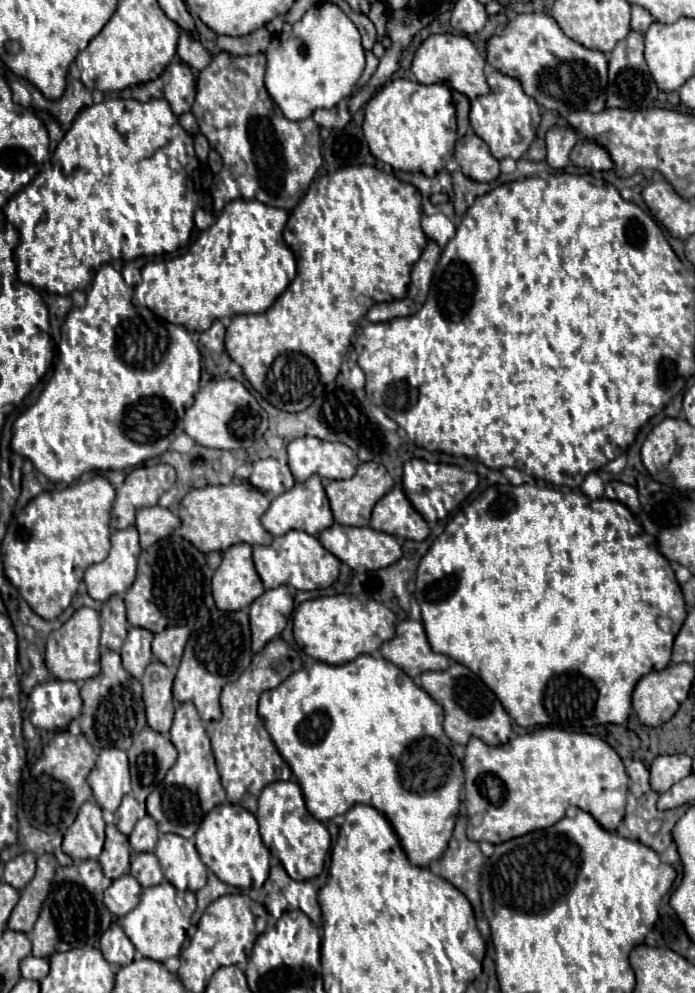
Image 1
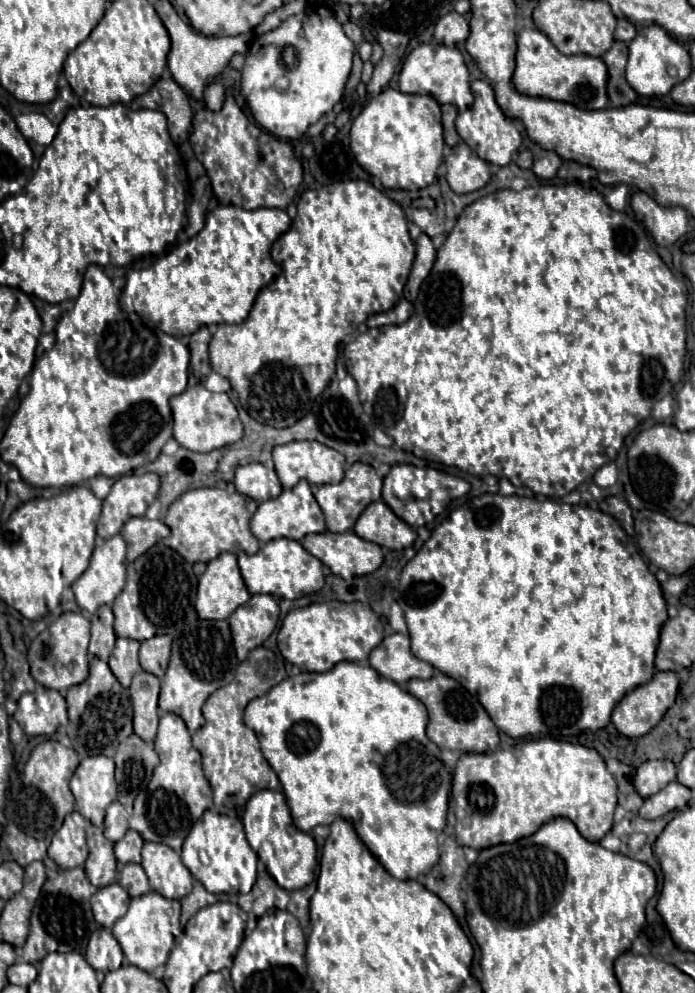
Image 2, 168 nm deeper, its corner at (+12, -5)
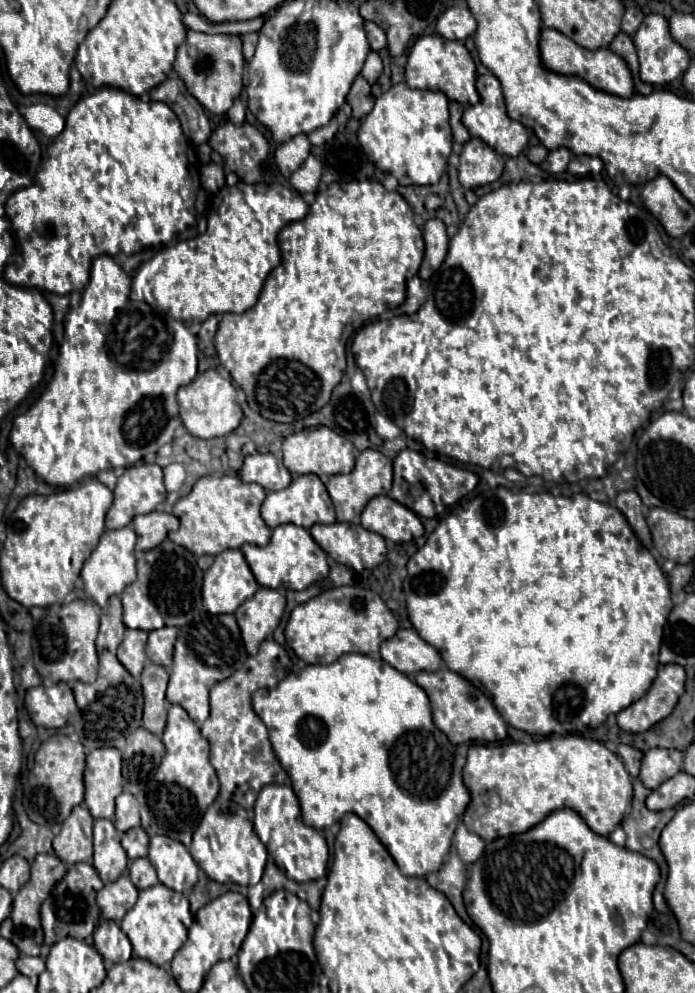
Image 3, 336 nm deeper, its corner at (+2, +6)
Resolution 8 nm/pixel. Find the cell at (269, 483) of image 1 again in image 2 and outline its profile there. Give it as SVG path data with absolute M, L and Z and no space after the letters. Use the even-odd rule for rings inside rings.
M250 463L250 465L238 467L236 477L234 477L234 485L236 485L238 493L248 495L258 503L262 503L270 497L268 475L266 475L266 467L262 463Z

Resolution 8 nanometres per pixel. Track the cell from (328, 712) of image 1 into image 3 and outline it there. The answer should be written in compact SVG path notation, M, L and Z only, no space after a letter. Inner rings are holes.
M346 654L346 656L340 656L332 664L312 664L312 666L306 666L298 674L286 676L272 690L256 690L254 696L252 696L252 706L254 706L254 712L260 716L260 720L266 724L266 728L270 732L272 748L274 748L282 768L290 776L292 790L296 792L296 796L300 800L302 820L304 820L306 826L312 826L316 830L324 830L324 828L330 828L334 822L338 822L344 814L352 812L352 814L360 816L376 832L376 836L388 848L388 852L392 854L392 858L396 860L396 864L398 864L398 868L400 868L400 872L404 876L418 876L418 878L422 878L428 872L440 870L440 866L442 866L442 862L444 862L444 858L446 858L446 854L450 850L452 834L456 830L458 818L464 814L466 806L470 804L470 792L468 792L466 784L462 782L462 768L456 766L456 762L454 762L452 744L446 738L446 734L440 732L434 726L432 712L430 712L430 700L428 700L426 692L416 682L412 682L406 674L398 672L396 668L386 664L384 660L374 660L374 658L364 656L364 654Z

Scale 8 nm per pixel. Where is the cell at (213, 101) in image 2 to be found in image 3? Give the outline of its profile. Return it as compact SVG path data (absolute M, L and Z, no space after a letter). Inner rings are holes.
M236 100L234 106L230 108L230 112L228 112L226 116L228 116L228 120L230 120L232 124L244 124L244 122L246 122L246 108L242 106L240 100Z

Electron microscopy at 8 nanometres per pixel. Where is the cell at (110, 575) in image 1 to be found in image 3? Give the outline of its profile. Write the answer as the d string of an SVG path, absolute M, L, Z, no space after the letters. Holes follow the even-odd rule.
M124 526L120 530L106 530L102 534L98 546L94 548L94 552L88 556L88 560L86 560L84 568L82 568L84 592L100 608L106 606L110 596L120 594L128 584L132 584L136 580L134 544L136 544L136 532L130 526Z

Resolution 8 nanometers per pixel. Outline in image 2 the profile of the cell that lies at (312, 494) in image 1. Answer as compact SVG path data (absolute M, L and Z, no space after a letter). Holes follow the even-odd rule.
M300 481L296 487L284 489L280 497L260 503L252 521L250 521L250 529L258 541L266 543L266 541L280 539L280 537L302 539L308 533L324 533L326 525L324 525L324 515L322 515L320 507L318 507L312 491L310 491L310 485Z

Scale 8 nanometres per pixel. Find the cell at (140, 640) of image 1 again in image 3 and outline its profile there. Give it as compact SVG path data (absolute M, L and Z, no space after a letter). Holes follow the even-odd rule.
M126 630L126 636L124 636L122 644L118 646L118 660L134 678L140 676L140 672L146 664L146 652L144 652L146 640L148 640L148 632Z

